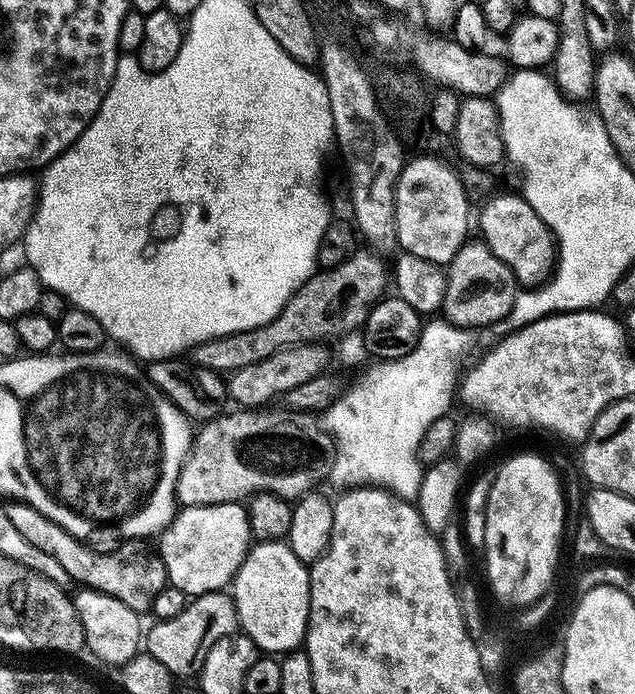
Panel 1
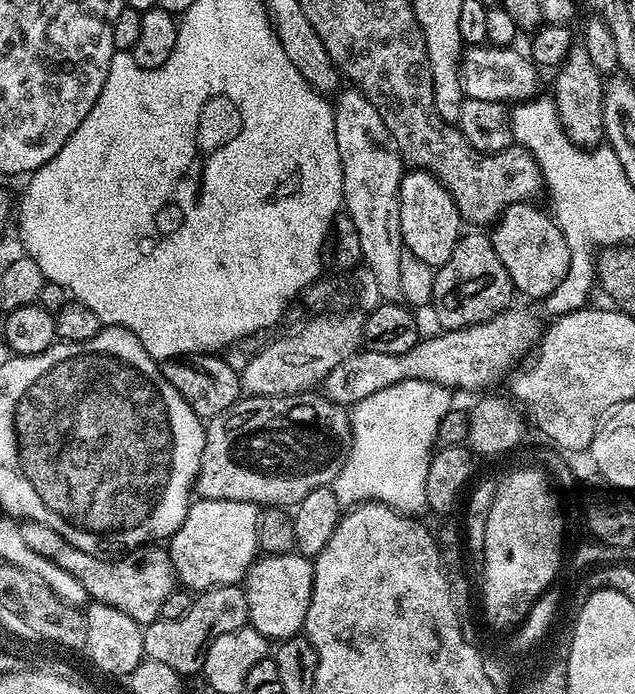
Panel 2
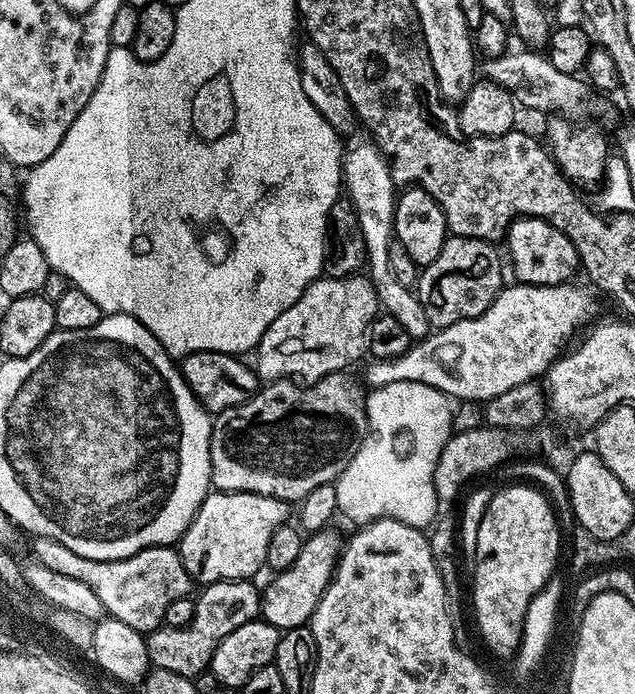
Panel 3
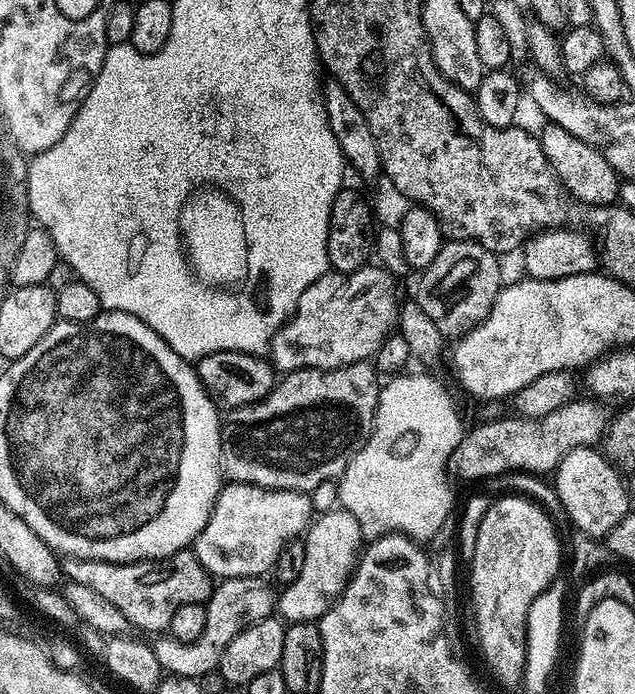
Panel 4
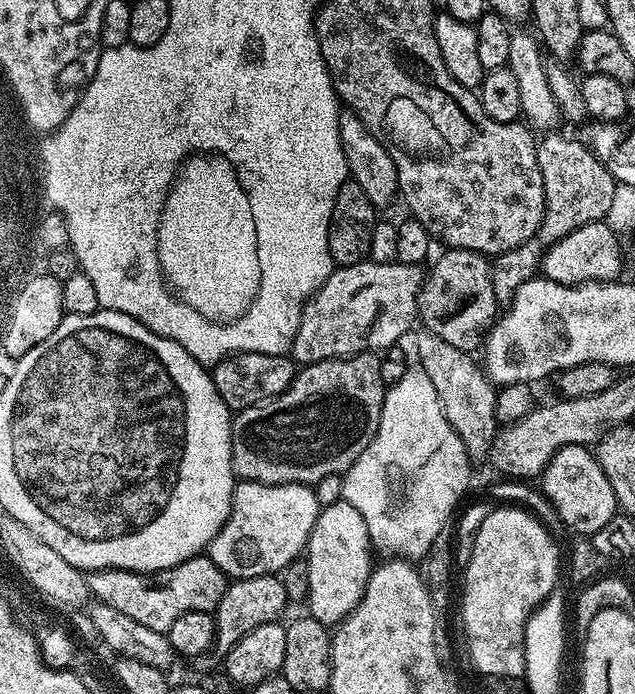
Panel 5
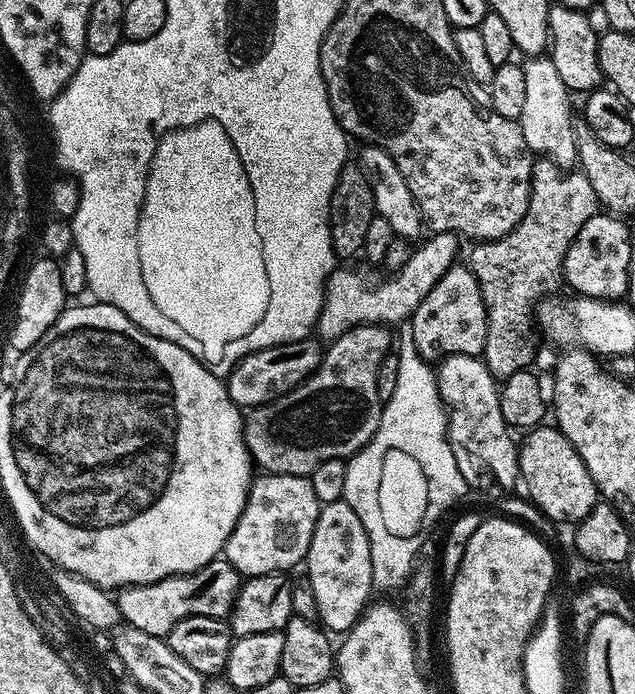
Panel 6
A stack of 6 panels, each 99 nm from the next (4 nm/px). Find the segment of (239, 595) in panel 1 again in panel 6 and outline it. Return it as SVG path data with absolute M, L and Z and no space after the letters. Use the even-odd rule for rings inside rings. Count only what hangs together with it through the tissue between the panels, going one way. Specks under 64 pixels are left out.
M339 500L338 502L330 502L329 504L323 505L318 514L318 522L314 526L314 534L310 538L310 546L308 547L308 554L306 557L306 565L308 564L308 573L306 573L306 579L308 585L314 590L314 602L318 602L318 620L321 625L329 633L337 634L347 634L350 629L356 624L357 620L364 615L364 609L369 607L370 599L368 600L368 595L374 592L372 586L372 563L370 562L370 538L366 534L366 526L362 526L362 518L358 518L354 514L354 510L346 501Z

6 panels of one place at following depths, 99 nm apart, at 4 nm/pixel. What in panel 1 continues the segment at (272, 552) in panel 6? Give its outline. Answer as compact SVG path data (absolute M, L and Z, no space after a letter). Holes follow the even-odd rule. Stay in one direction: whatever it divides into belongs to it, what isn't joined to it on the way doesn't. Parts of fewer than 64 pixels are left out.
M237 502L181 507L176 517L159 533L159 540L158 551L166 566L169 585L191 598L227 589L236 577L238 566L242 566L254 537L248 521L248 509Z

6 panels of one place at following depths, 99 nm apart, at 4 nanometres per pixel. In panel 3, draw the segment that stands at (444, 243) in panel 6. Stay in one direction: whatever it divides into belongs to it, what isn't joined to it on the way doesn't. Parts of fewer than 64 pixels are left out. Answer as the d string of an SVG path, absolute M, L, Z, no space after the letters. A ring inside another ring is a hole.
M325 275L315 280L298 302L270 322L254 349L255 371L268 382L289 378L311 382L332 372L344 372L360 355L365 355L368 329L380 311L380 296L367 275L347 278Z

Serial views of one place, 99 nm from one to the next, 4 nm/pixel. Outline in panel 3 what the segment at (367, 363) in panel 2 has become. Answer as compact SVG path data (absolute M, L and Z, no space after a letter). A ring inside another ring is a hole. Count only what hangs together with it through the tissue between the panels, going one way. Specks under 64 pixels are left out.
M569 282L555 286L534 286L533 284L513 283L502 288L494 302L481 315L474 319L464 319L442 329L429 333L408 348L406 354L392 360L372 360L364 376L372 388L392 385L394 382L422 382L438 389L454 400L487 402L514 388L516 385L533 381L545 375L556 360L569 347L572 336L587 327L598 312L597 302L587 290Z

